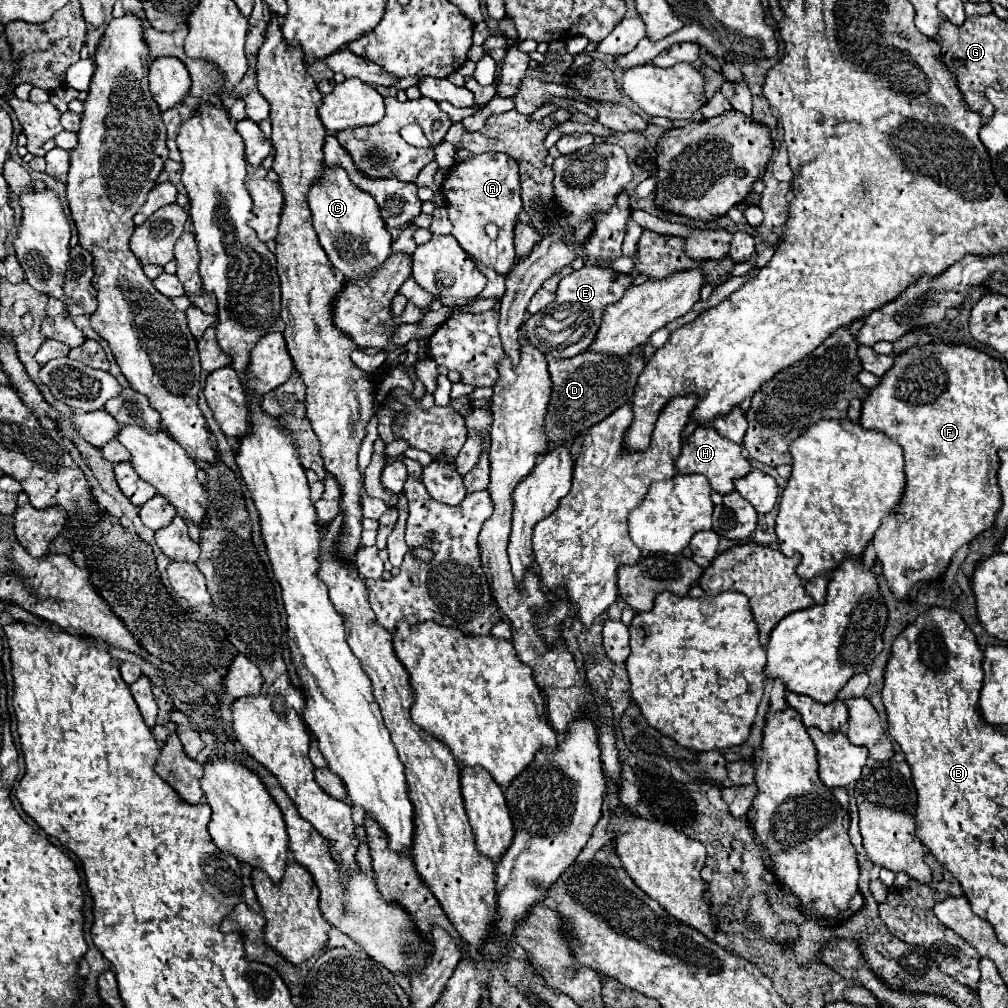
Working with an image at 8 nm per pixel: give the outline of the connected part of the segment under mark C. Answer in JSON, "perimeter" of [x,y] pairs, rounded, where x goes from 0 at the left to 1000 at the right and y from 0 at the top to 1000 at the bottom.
{"perimeter":[[[321,165],[319,175],[315,175],[312,185],[306,188],[304,198],[317,244],[325,252],[329,264],[343,276],[369,272],[389,252],[389,234],[383,228],[373,198],[359,190],[345,177],[341,167]]]}

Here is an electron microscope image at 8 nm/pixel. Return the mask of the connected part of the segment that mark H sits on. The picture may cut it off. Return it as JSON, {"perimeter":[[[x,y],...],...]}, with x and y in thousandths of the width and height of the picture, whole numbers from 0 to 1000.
{"perimeter":[[[692,423],[679,438],[675,452],[671,454],[671,466],[675,470],[698,470],[708,488],[722,490],[728,486],[728,476],[744,468],[744,458],[736,452],[736,442],[714,433],[706,423]]]}

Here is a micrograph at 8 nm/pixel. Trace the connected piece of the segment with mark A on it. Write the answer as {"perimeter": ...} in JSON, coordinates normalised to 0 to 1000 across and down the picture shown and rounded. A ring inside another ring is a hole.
{"perimeter":[[[474,153],[460,161],[452,161],[437,185],[440,204],[444,208],[444,218],[448,222],[448,234],[454,242],[478,262],[490,266],[494,272],[502,274],[512,262],[510,250],[510,224],[518,208],[516,198],[516,179],[514,165],[502,153]],[[484,222],[494,224],[494,234],[486,236],[482,232]]]}

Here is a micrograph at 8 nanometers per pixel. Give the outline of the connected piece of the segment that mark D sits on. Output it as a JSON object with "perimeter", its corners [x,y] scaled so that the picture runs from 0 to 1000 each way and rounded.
{"perimeter":[[[577,349],[563,357],[554,357],[548,353],[542,353],[542,357],[546,377],[550,381],[540,425],[544,435],[542,448],[548,448],[554,442],[565,442],[573,431],[603,415],[615,403],[623,401],[631,387],[631,377],[639,365],[637,351],[601,353],[595,349]]]}

